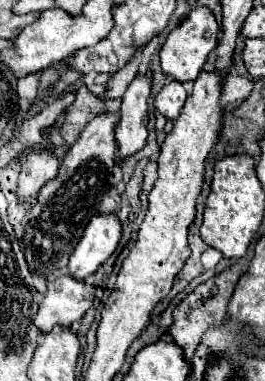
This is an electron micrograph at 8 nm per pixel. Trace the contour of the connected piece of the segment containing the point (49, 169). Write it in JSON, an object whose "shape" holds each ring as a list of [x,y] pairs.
{"shape":[[[43,149],[43,151],[31,151],[21,167],[19,175],[19,195],[23,201],[31,201],[37,191],[57,175],[59,171],[59,157],[55,155],[53,149]]]}

